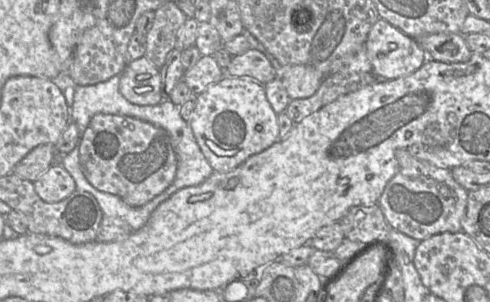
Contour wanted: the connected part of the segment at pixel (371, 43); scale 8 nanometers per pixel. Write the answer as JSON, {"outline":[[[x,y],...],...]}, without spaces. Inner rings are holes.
{"outline":[[[379,18],[366,40],[372,72],[380,79],[396,79],[419,69],[429,59],[415,39]]]}

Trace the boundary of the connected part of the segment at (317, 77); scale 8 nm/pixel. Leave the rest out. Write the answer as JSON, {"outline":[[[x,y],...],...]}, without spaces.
{"outline":[[[292,65],[283,68],[279,77],[291,98],[308,98],[316,93],[325,75],[307,65]]]}

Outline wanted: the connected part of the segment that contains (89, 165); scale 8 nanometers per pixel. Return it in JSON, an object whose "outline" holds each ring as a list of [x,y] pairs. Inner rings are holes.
{"outline":[[[95,114],[79,142],[80,168],[96,189],[120,197],[130,206],[141,206],[173,182],[177,156],[168,132],[138,118]]]}

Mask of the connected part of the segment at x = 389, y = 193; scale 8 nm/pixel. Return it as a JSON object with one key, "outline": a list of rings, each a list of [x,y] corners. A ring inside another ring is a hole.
{"outline":[[[413,156],[401,160],[400,170],[387,183],[378,204],[389,226],[418,241],[435,234],[462,231],[468,191],[453,178],[450,169],[437,168]]]}

